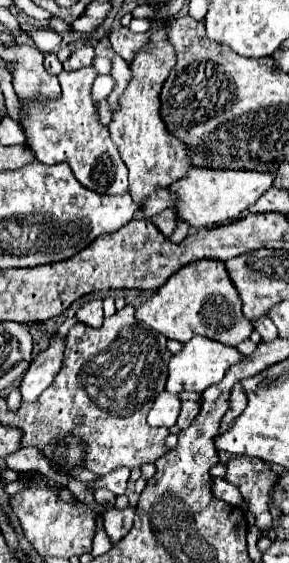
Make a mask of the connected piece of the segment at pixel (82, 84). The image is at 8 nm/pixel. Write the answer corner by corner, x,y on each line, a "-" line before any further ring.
87,66
73,72
61,72
61,96
41,104
39,100
19,100
19,124
25,132
25,144
41,164
67,162
79,184
89,190
105,194
127,192
127,166
119,156
117,146
109,136
109,128
99,122
97,108
91,98
91,86
95,82
95,66

